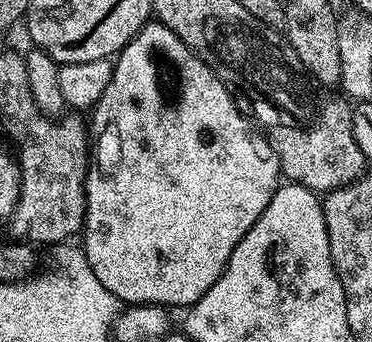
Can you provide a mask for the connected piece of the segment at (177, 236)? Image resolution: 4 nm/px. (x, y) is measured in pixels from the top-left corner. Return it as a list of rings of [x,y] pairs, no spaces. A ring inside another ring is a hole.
[[[159,21],[145,23],[115,56],[110,85],[90,111],[92,164],[84,180],[82,250],[94,277],[121,304],[187,309],[198,302],[222,277],[230,253],[281,186],[275,149],[240,116],[231,94],[225,83]]]

